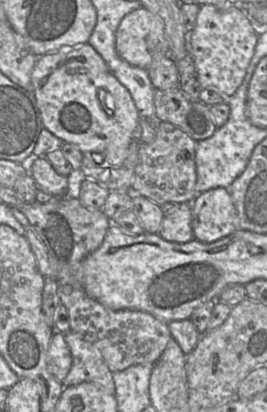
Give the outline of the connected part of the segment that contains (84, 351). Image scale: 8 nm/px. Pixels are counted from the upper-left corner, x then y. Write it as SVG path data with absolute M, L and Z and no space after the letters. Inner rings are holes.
M69 331L65 340L73 358L72 367L62 382L64 387L92 382L107 393L115 395L113 373L108 368L101 352L82 336Z

